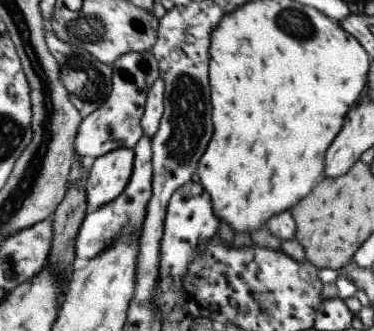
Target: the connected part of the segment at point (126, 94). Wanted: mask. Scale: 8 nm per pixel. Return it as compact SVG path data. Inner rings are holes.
M150 51L130 52L111 63L110 93L103 104L82 118L74 138L74 151L82 159L93 159L109 151L133 148L143 133L140 116L151 83L159 76L158 64Z

